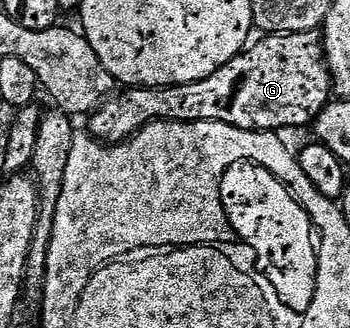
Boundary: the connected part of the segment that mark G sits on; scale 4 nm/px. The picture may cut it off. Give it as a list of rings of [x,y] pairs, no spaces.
[[[267,34],[259,39],[248,52],[236,55],[215,74],[199,82],[187,86],[126,88],[115,98],[107,97],[89,115],[89,137],[103,144],[117,144],[133,138],[150,122],[219,122],[232,128],[263,132],[282,132],[285,126],[309,127],[332,98],[332,83],[322,59],[319,35]]]

